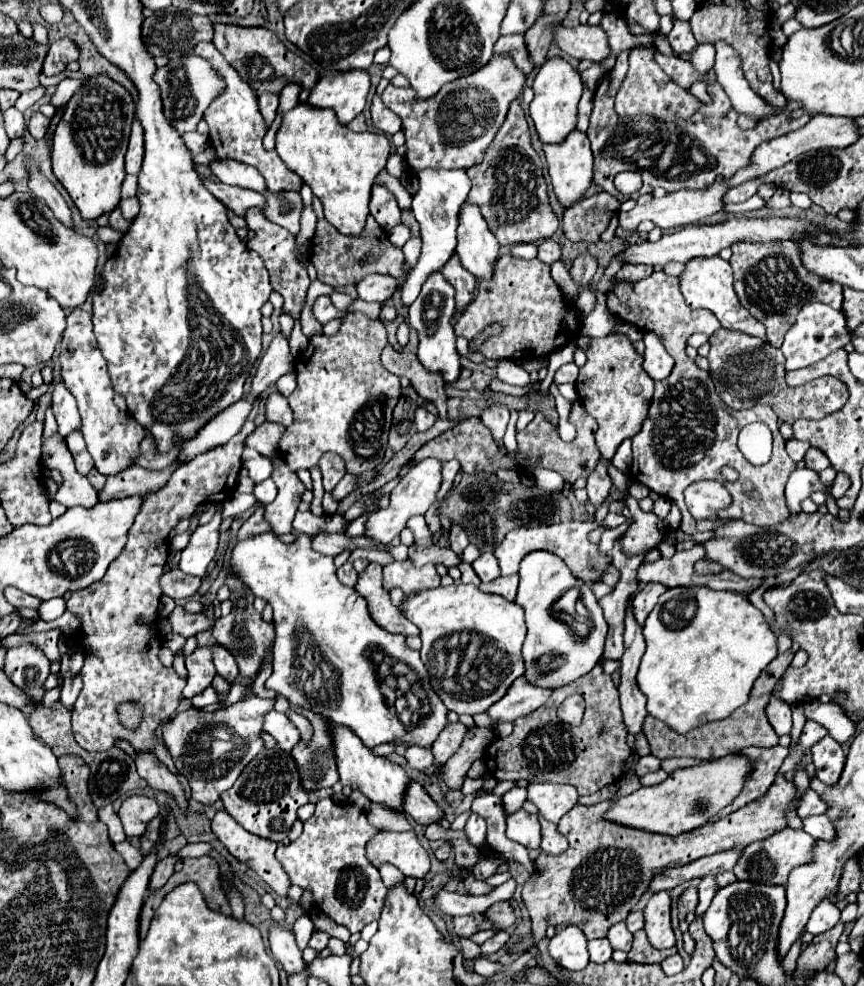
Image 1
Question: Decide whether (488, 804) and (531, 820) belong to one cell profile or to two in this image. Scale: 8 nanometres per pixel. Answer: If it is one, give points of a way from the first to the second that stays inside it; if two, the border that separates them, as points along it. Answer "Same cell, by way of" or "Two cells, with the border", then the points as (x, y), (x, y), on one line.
Two cells, with the border (507, 816), (506, 836), (509, 839), (511, 839), (511, 841), (524, 845), (528, 850)

